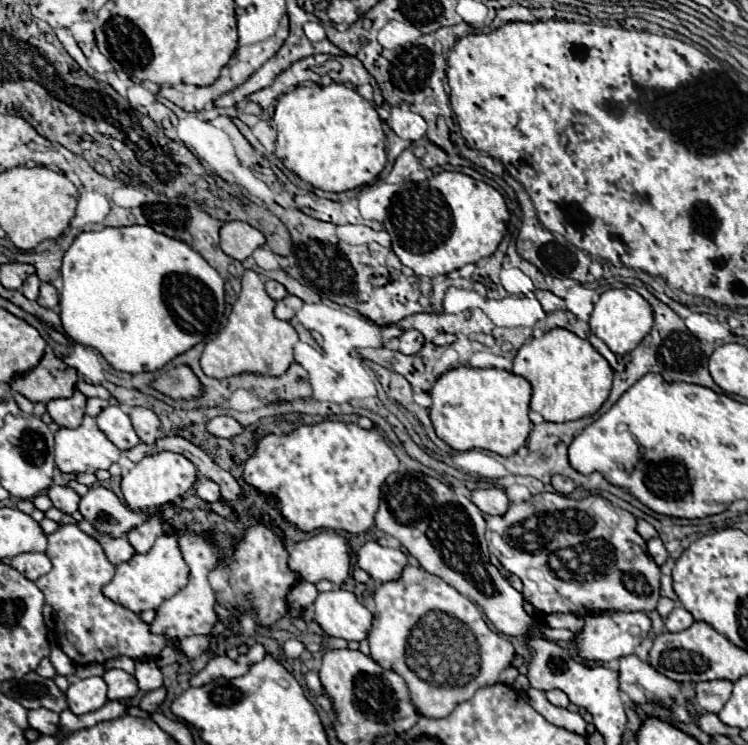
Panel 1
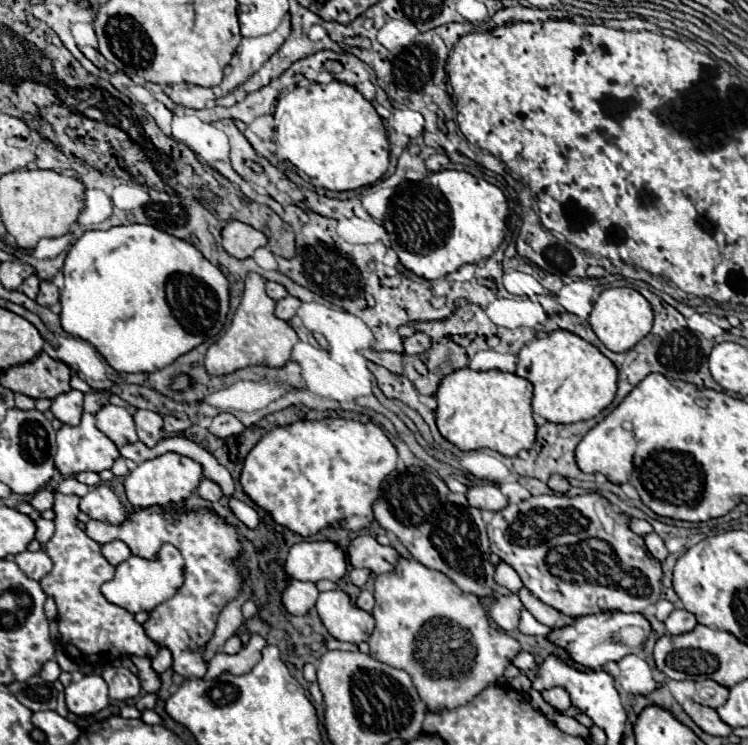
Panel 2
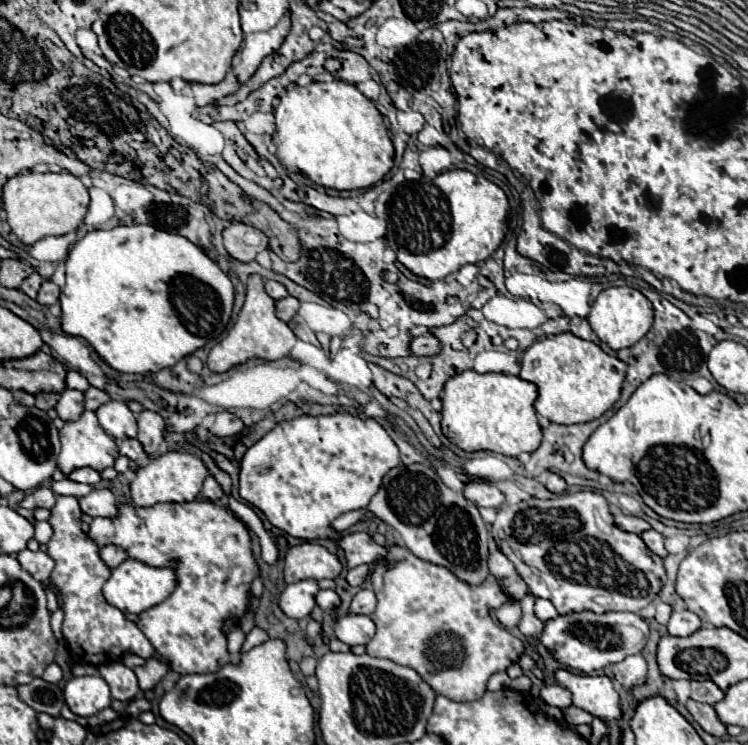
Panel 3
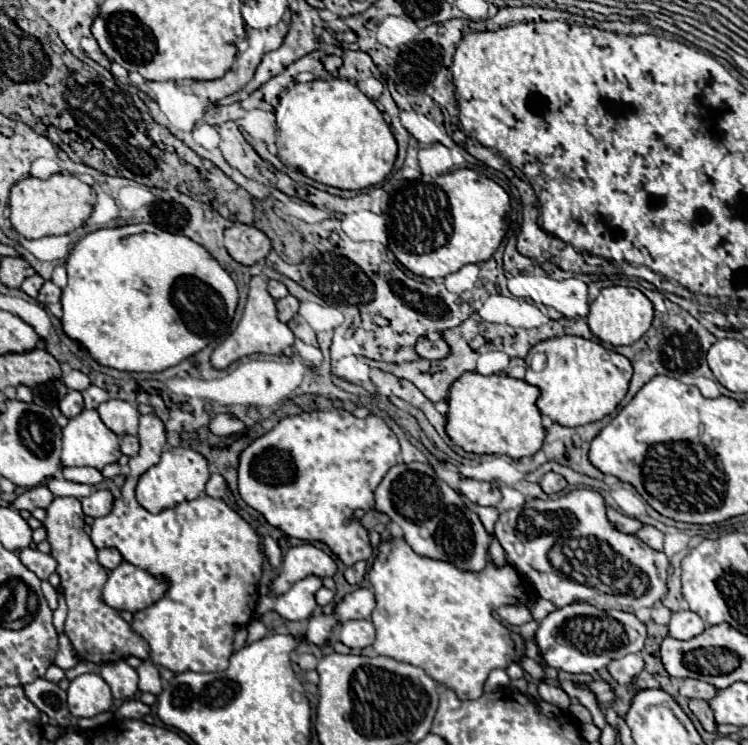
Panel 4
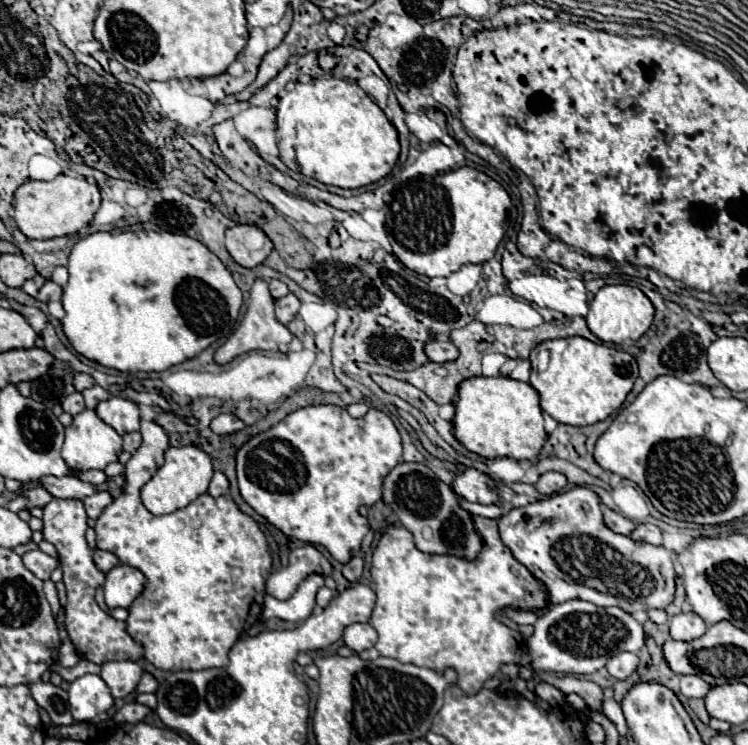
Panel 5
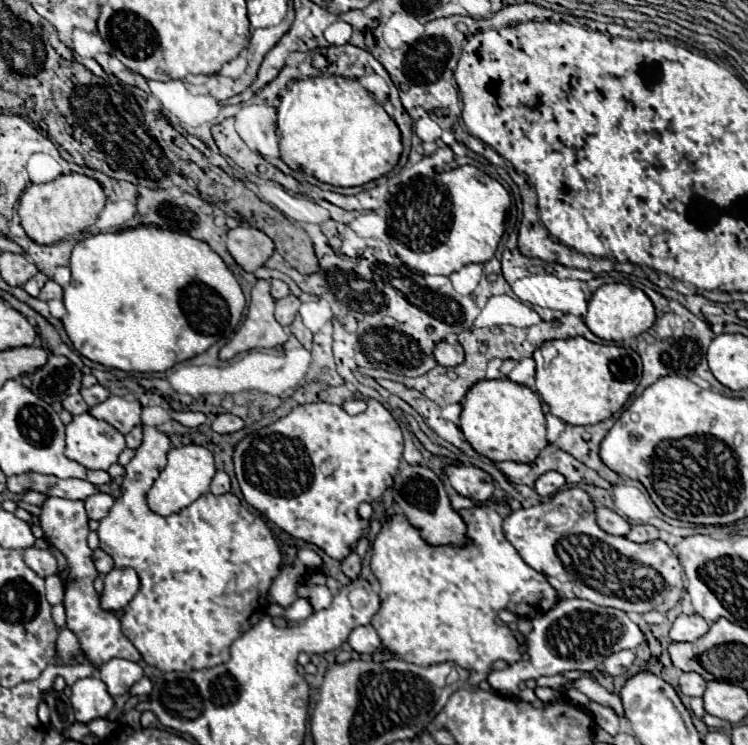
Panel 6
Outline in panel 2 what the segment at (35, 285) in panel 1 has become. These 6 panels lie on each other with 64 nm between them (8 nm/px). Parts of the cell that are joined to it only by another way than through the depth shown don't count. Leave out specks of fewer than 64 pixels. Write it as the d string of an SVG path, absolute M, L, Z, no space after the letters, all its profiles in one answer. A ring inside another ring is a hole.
M32 274L32 276L28 276L26 280L24 280L24 284L20 286L20 290L28 296L28 298L36 298L36 294L38 294L38 286L40 286L40 278L36 276L36 274Z

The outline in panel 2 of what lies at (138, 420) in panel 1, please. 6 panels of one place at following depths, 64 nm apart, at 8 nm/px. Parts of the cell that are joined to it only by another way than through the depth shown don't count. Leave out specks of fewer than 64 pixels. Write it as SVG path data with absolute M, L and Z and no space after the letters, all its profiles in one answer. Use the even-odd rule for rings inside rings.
M136 410L134 414L134 422L136 422L136 432L140 442L144 442L146 446L154 448L162 438L164 438L164 422L160 418L160 414L150 412L150 410Z

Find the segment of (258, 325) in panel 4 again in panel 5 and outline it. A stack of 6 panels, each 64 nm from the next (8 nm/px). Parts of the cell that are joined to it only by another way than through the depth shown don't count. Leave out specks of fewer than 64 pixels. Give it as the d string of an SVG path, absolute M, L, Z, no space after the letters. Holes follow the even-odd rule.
M256 280L252 284L252 292L250 292L250 302L248 302L248 310L244 314L244 320L240 322L240 326L234 330L234 334L226 340L226 344L222 344L216 354L214 360L218 364L226 364L232 358L250 352L250 350L278 350L280 344L288 344L294 336L290 334L290 330L286 326L282 326L276 318L274 318L274 298L268 292L268 282L266 280Z

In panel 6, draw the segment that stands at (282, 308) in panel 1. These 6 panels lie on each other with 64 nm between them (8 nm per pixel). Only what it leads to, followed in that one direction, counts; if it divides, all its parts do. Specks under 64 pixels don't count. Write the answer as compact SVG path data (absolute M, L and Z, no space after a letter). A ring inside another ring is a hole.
M292 294L276 300L276 320L278 320L278 324L290 326L294 322L294 316L296 316L298 308L300 308L300 300Z

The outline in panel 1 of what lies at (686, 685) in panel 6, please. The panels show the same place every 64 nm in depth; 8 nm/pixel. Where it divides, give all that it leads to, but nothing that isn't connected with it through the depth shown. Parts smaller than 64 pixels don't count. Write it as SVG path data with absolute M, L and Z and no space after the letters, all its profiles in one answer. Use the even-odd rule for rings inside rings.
M712 680L712 682L700 682L696 684L696 696L694 702L706 710L718 714L720 708L728 702L732 694L732 684L728 680Z

